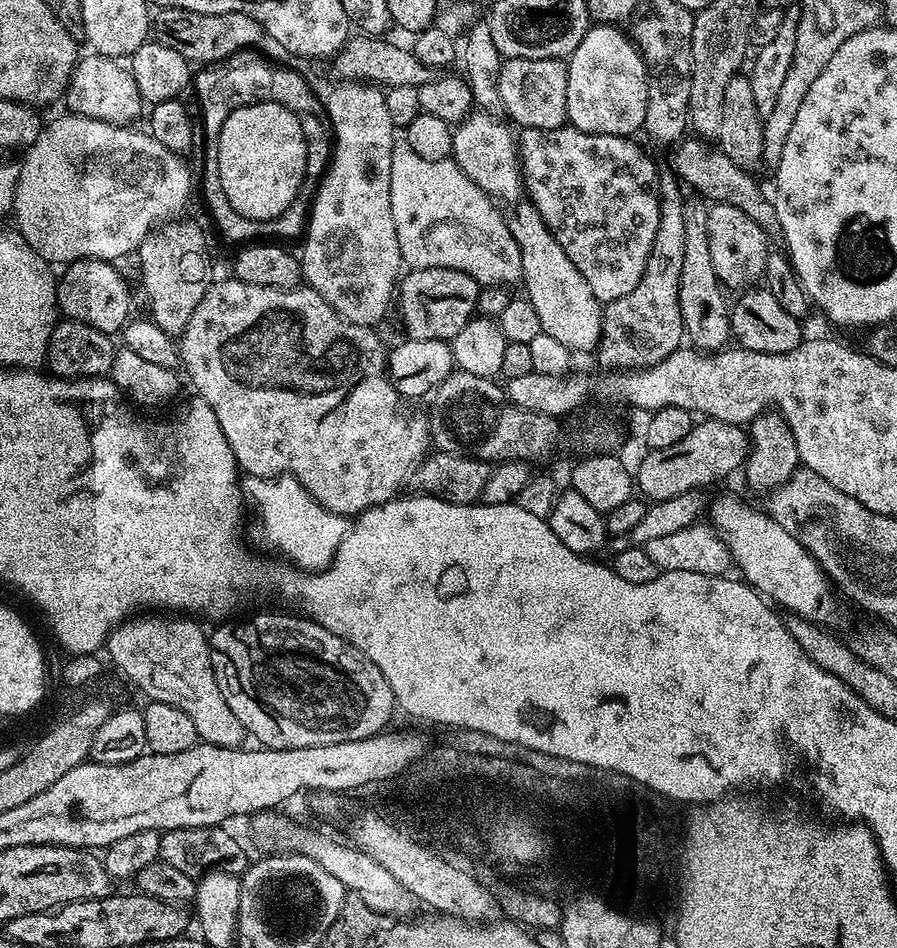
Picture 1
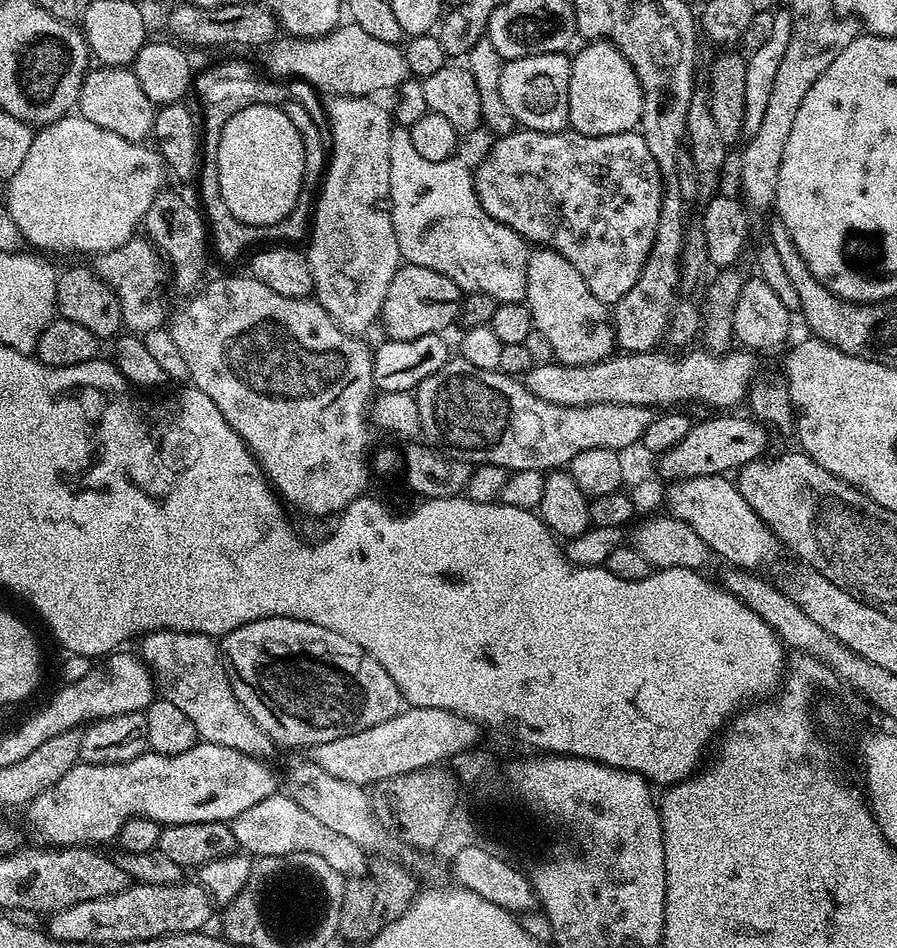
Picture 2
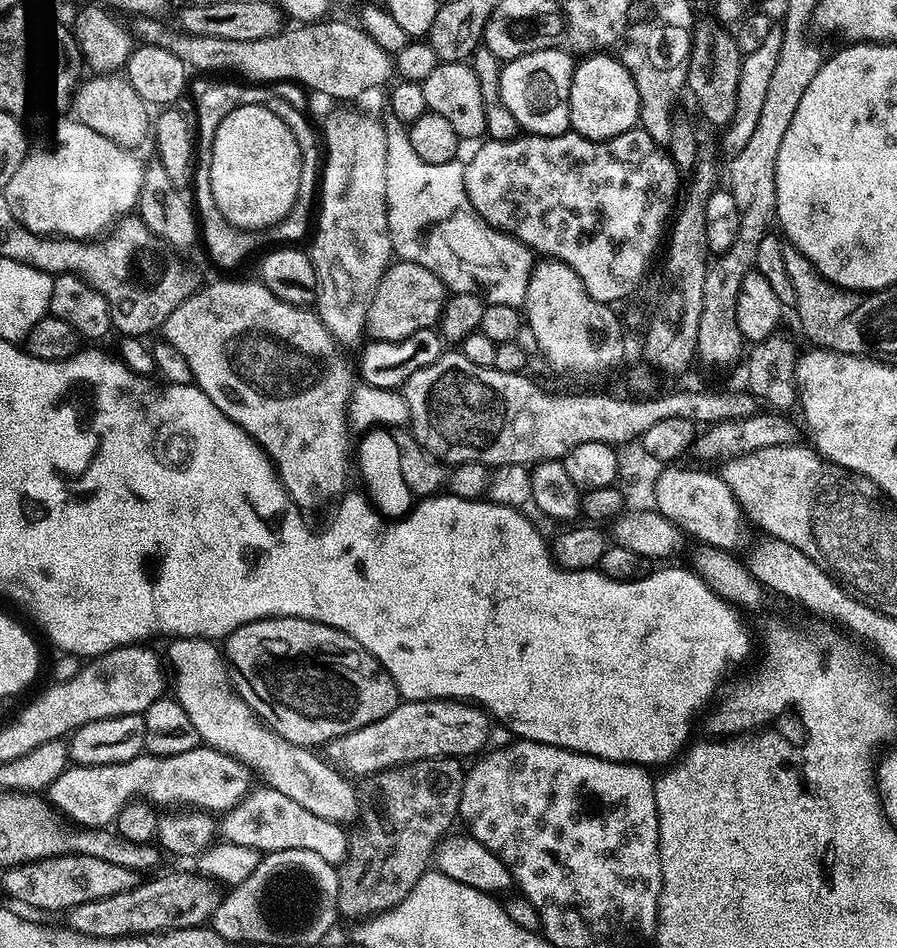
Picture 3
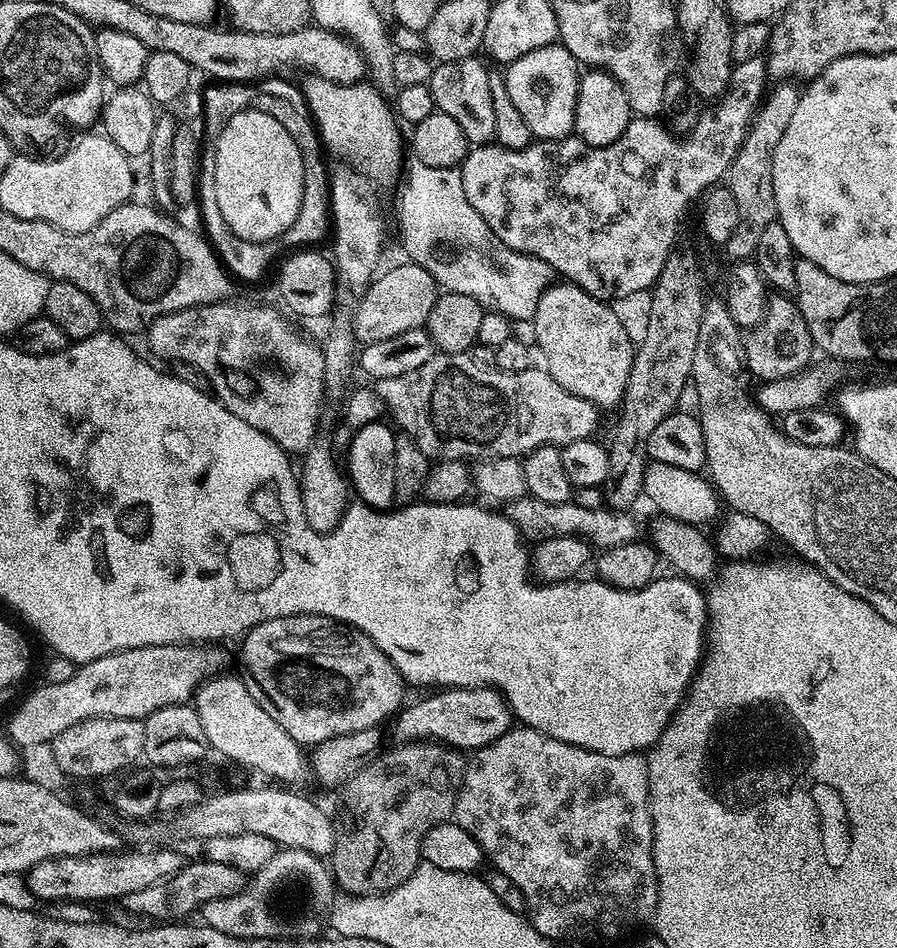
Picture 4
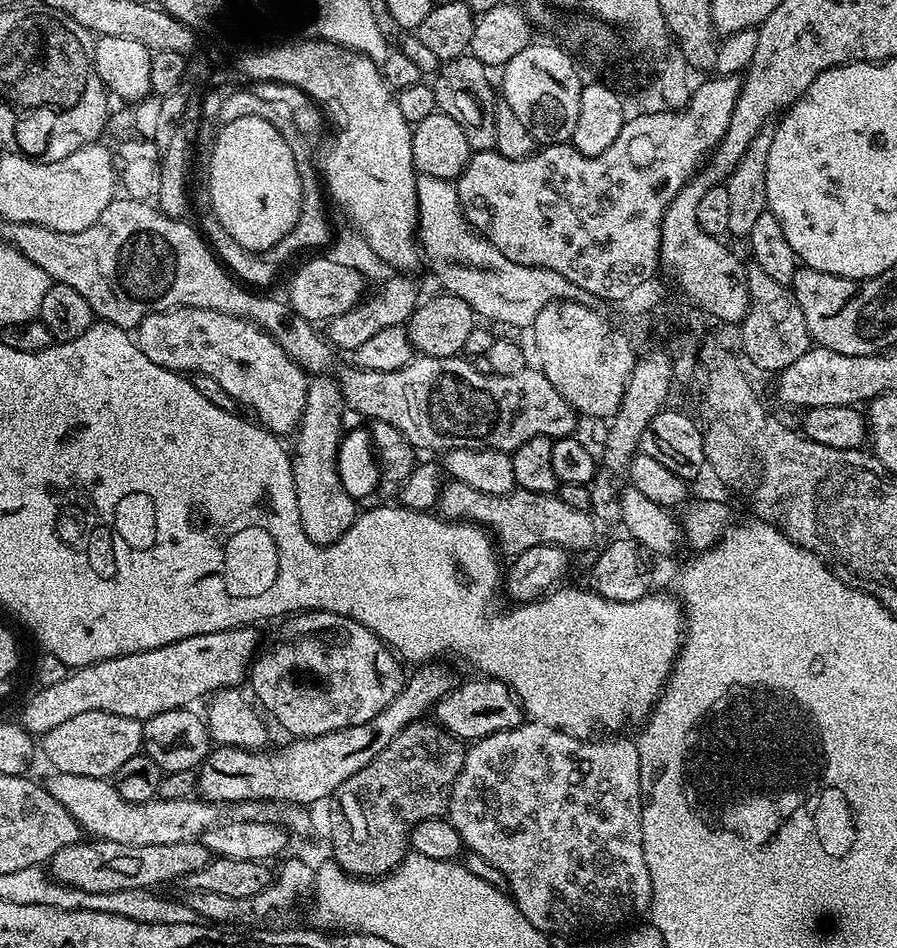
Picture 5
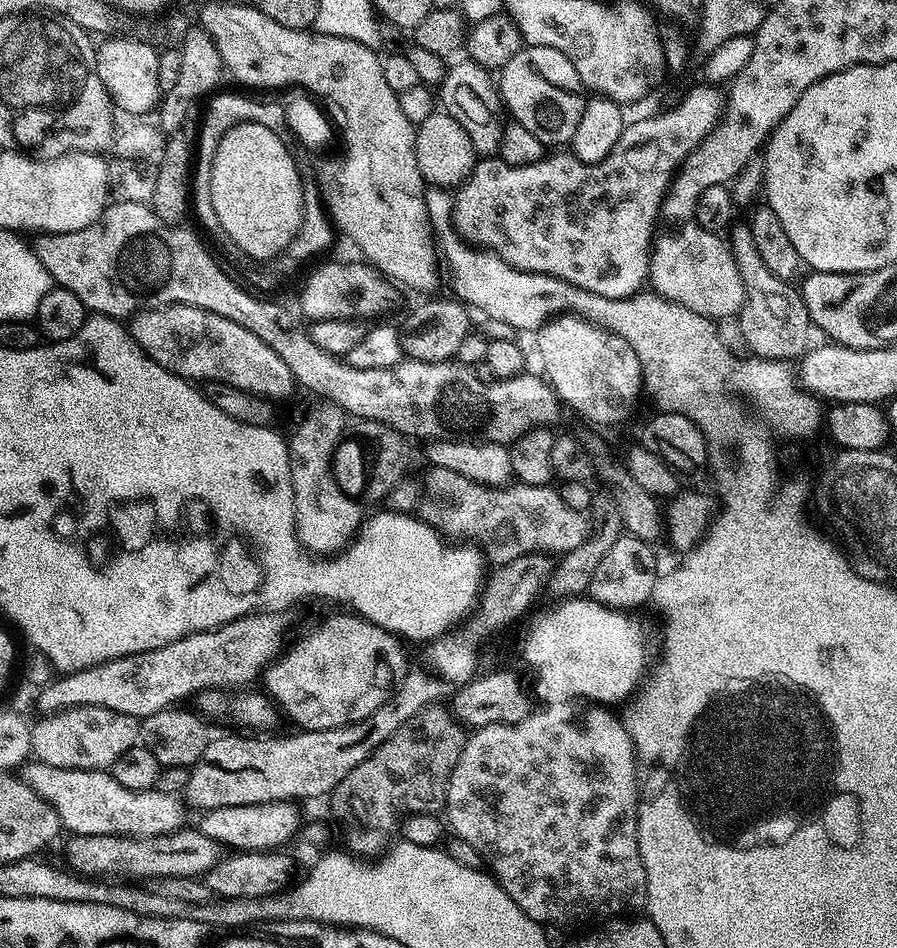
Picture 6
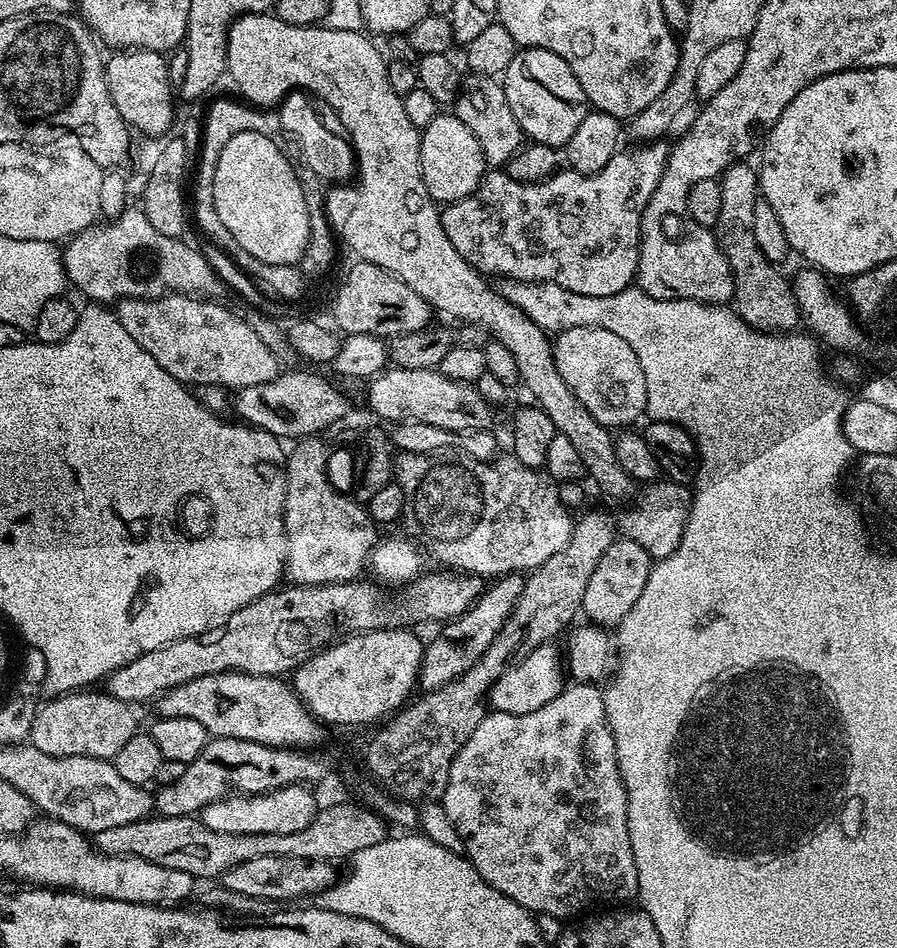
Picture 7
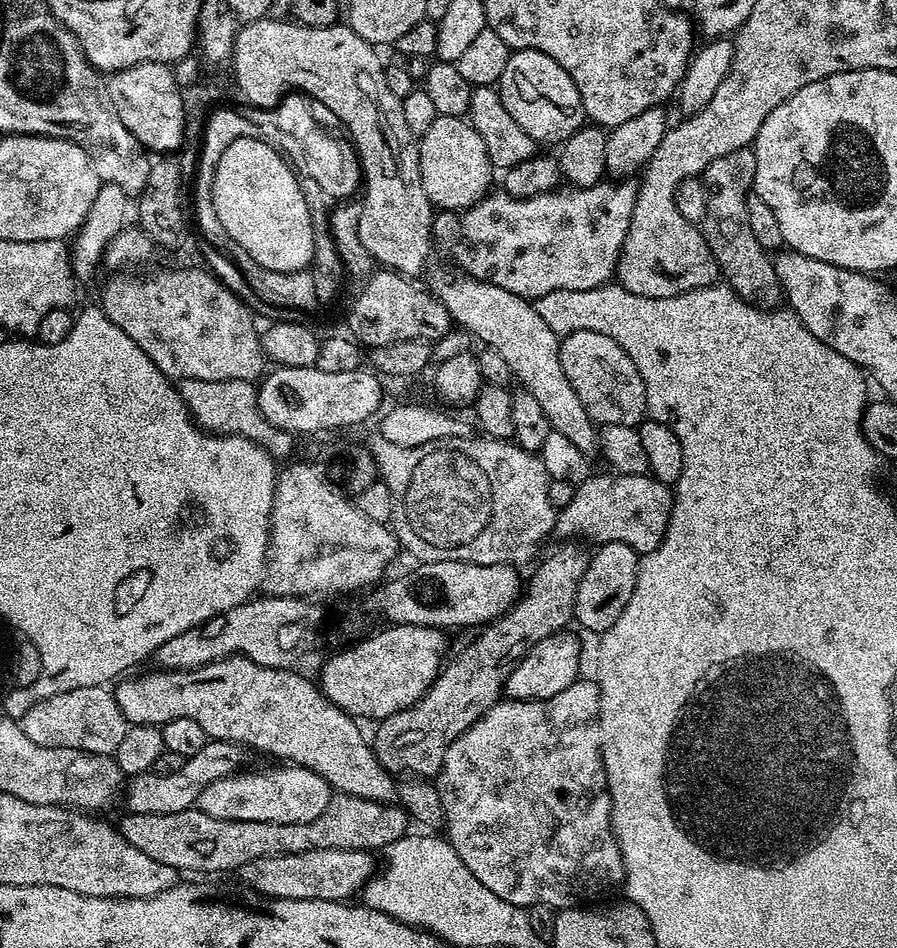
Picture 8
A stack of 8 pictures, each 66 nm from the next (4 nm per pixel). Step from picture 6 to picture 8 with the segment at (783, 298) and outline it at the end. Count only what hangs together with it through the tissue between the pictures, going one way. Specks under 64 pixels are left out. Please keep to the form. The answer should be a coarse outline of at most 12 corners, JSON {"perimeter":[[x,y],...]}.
{"perimeter":[[739,148],[702,174],[704,241],[747,304],[771,310],[782,289],[754,238],[746,202],[756,153]]}

